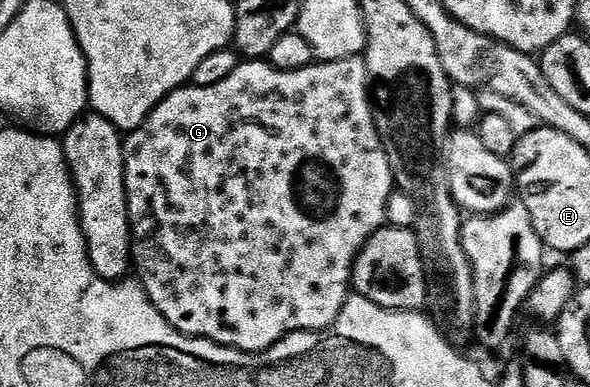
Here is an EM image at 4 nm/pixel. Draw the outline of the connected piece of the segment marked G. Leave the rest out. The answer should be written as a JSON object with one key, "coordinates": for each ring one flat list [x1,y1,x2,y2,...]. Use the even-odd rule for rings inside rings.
{"coordinates":[[351,56,345,60,325,60,314,62,308,68,283,72,273,68,271,64,260,58,248,58,237,63,236,69,230,74,230,78,222,78,214,86,198,88,185,86,177,88,166,99,157,104,156,109,146,117,139,128,127,133,124,141,124,185,126,186,126,202,128,203,128,224,132,228,132,259,131,267,134,269,135,279,144,287,144,293,150,298,153,306,160,311,162,318,170,322,182,334,187,336,200,336,204,340,212,340,215,344,221,344,227,348,237,348,243,352,265,352,270,346,277,344,283,336,291,332,321,332,324,328,336,321,342,306,348,301,350,285,352,283,352,264,356,255,360,253,364,243,378,231,385,227,388,219,388,199,394,191,394,181,390,170,390,158,386,158,386,150,380,141,380,135,374,122,374,105,370,95,370,81,368,79,368,67,364,65,360,56]]}

